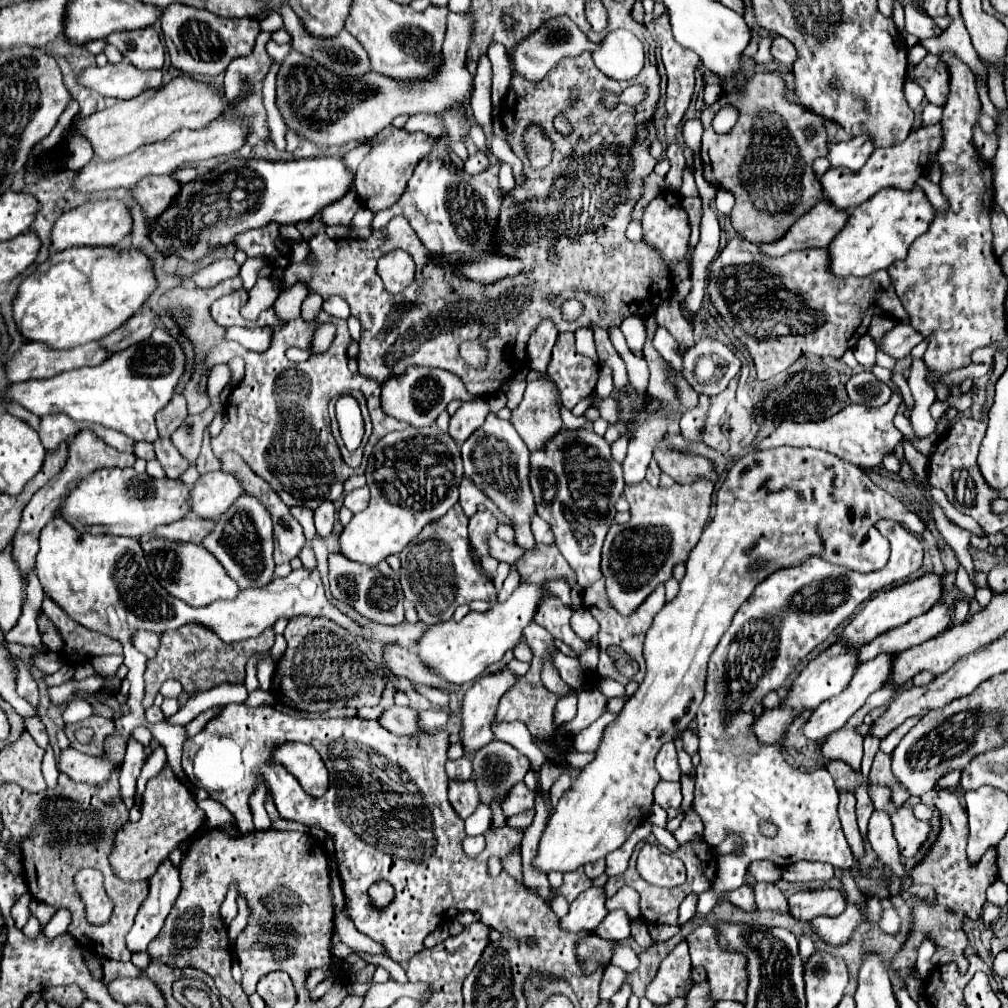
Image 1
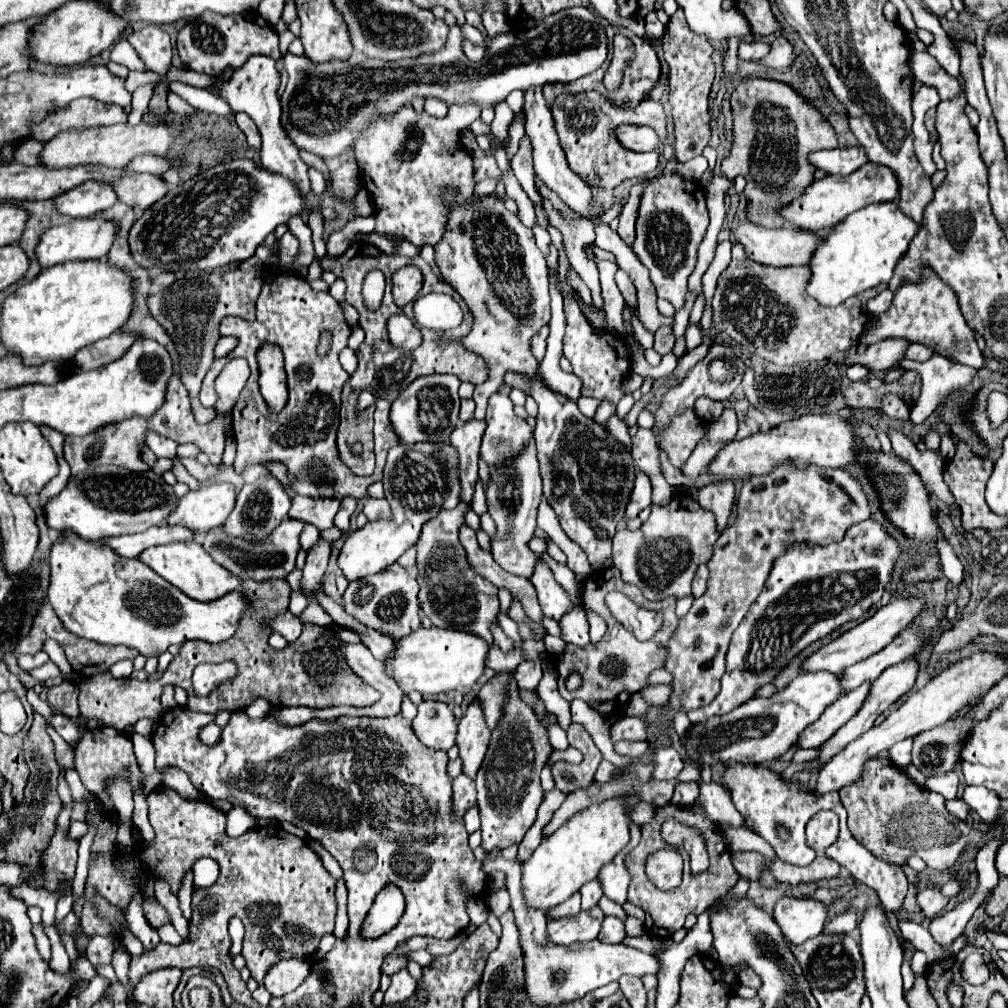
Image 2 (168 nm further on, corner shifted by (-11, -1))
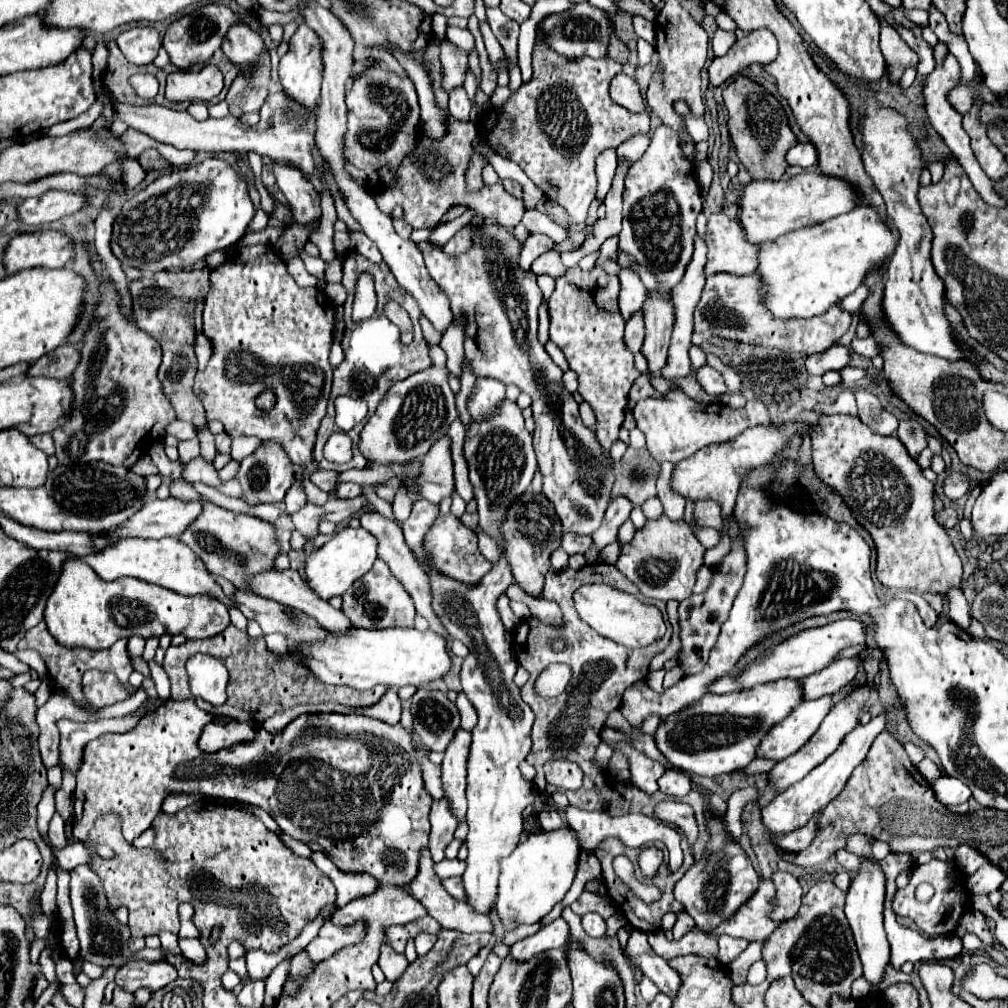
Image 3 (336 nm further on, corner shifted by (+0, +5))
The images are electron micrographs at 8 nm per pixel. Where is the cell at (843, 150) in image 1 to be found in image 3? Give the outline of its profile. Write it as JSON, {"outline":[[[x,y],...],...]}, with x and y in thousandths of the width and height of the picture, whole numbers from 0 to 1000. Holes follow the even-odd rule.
{"outline":[[[790,143],[780,151],[780,161],[784,165],[796,165],[796,167],[804,167],[808,163],[812,163],[812,153],[810,147],[806,143]]]}

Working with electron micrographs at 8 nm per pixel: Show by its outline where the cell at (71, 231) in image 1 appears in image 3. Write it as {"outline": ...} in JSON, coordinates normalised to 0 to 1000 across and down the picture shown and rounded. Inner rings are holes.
{"outline":[[[40,228],[14,234],[8,240],[2,258],[8,274],[36,264],[63,266],[71,258],[69,234],[56,228]]]}

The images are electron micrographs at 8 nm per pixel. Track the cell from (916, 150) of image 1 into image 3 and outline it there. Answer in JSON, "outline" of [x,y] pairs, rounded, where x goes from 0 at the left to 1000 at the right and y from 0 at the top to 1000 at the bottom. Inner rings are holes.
{"outline":[[[798,171],[778,179],[744,179],[730,204],[734,206],[732,220],[738,228],[738,234],[744,242],[756,242],[768,238],[776,232],[819,220],[831,212],[843,210],[851,202],[853,194],[849,188],[835,177],[823,177],[813,171]]]}

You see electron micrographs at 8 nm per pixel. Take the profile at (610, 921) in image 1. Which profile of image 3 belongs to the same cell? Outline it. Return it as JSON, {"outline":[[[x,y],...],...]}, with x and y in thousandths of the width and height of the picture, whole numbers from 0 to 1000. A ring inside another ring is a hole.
{"outline":[[[581,907],[577,909],[577,921],[583,929],[589,929],[589,931],[597,931],[599,925],[601,925],[601,915],[597,909],[593,907]]]}

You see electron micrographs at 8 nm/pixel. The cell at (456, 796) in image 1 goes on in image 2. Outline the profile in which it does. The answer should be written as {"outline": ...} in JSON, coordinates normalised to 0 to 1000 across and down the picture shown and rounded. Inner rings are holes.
{"outline":[[[467,800],[467,802],[461,806],[459,813],[461,813],[461,821],[463,821],[465,827],[471,825],[471,823],[475,823],[475,815],[477,815],[477,812],[475,812],[475,802],[473,802],[473,800]]]}

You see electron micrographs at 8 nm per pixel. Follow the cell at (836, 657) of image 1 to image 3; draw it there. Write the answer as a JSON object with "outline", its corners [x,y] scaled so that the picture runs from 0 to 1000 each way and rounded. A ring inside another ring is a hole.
{"outline":[[[790,675],[762,677],[748,681],[746,685],[734,685],[716,690],[702,688],[700,692],[688,696],[688,700],[681,700],[681,704],[659,712],[649,726],[649,736],[663,756],[679,766],[692,770],[722,768],[740,762],[746,756],[752,736],[760,730],[760,726],[768,718],[776,716],[794,696],[796,685]]]}

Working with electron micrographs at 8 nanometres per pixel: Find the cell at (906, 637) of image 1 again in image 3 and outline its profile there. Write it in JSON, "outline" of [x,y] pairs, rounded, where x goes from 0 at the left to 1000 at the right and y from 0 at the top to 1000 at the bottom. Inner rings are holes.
{"outline":[[[849,653],[831,655],[823,661],[819,661],[819,665],[813,665],[812,669],[804,669],[804,673],[794,675],[796,692],[798,694],[810,694],[815,690],[829,688],[847,675],[849,667],[851,667],[851,655]]]}

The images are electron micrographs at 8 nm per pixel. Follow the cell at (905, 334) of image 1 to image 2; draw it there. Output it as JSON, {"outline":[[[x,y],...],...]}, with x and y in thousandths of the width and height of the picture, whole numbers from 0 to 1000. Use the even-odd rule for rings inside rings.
{"outline":[[[874,337],[870,341],[864,341],[858,351],[848,351],[848,347],[842,347],[840,353],[834,357],[834,361],[840,363],[856,361],[864,369],[882,367],[892,363],[892,359],[898,355],[900,345],[902,345],[900,337]]]}

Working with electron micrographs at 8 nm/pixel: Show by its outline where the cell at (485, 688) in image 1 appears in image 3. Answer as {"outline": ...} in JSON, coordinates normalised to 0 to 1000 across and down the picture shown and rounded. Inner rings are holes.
{"outline":[[[454,724],[444,744],[440,746],[438,756],[438,782],[440,790],[446,792],[446,804],[454,815],[462,812],[462,752],[466,744],[468,728],[462,724]]]}

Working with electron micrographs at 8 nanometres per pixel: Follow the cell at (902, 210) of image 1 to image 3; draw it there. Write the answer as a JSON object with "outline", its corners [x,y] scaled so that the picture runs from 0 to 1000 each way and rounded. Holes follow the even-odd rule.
{"outline":[[[849,204],[812,224],[758,240],[754,242],[750,266],[756,278],[758,304],[774,317],[817,312],[831,298],[845,292],[863,268],[877,264],[887,252],[889,240],[891,230],[883,228],[863,204]]]}

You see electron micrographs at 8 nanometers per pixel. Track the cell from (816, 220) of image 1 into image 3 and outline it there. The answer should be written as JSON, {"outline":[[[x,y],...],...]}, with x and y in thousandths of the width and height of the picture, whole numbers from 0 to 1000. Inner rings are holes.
{"outline":[[[706,212],[700,222],[702,260],[698,272],[706,274],[722,270],[728,274],[746,272],[752,264],[752,244],[740,240],[732,218],[724,218],[720,212]]]}

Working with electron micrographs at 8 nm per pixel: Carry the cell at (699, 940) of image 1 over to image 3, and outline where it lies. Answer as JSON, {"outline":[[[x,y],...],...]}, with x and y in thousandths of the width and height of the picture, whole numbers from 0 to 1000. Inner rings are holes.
{"outline":[[[752,952],[742,962],[742,974],[744,976],[754,976],[754,974],[758,974],[758,970],[760,970],[760,954]]]}

